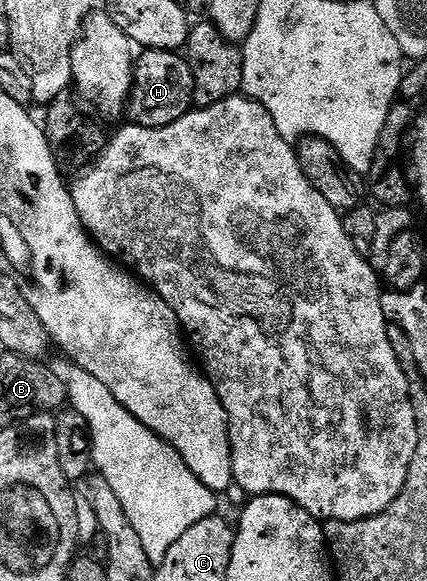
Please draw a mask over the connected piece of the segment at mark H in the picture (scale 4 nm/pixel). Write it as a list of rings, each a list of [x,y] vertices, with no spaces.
[[[141,50],[135,56],[132,88],[128,94],[126,115],[137,127],[165,127],[193,110],[194,73],[187,58],[175,51]]]

